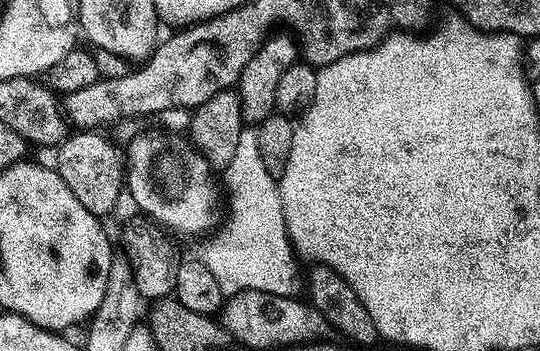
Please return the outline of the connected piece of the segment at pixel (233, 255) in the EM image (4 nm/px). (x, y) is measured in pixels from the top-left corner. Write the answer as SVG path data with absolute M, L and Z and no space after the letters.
M244 128L240 132L240 140L238 141L236 152L232 156L232 160L225 166L224 174L226 174L226 186L230 189L230 198L234 201L234 207L230 210L230 219L226 222L226 231L207 248L203 254L200 254L201 261L206 263L208 272L212 272L212 277L216 279L216 284L220 284L220 292L223 296L233 296L236 294L246 294L249 290L252 292L262 292L271 294L276 297L293 298L300 290L300 270L298 274L298 265L300 259L294 252L294 246L290 242L288 236L288 224L284 224L284 204L280 200L280 192L278 191L278 179L268 176L268 168L264 168L264 159L260 157L260 140L258 139L258 131L254 128Z

